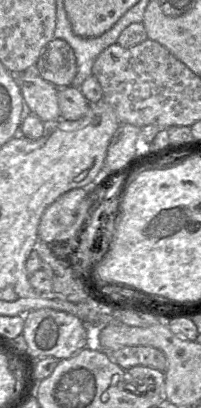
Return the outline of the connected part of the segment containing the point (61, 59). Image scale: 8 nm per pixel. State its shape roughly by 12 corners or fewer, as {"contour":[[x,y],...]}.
{"contour":[[52,39],[35,70],[57,88],[77,73],[73,49]]}

